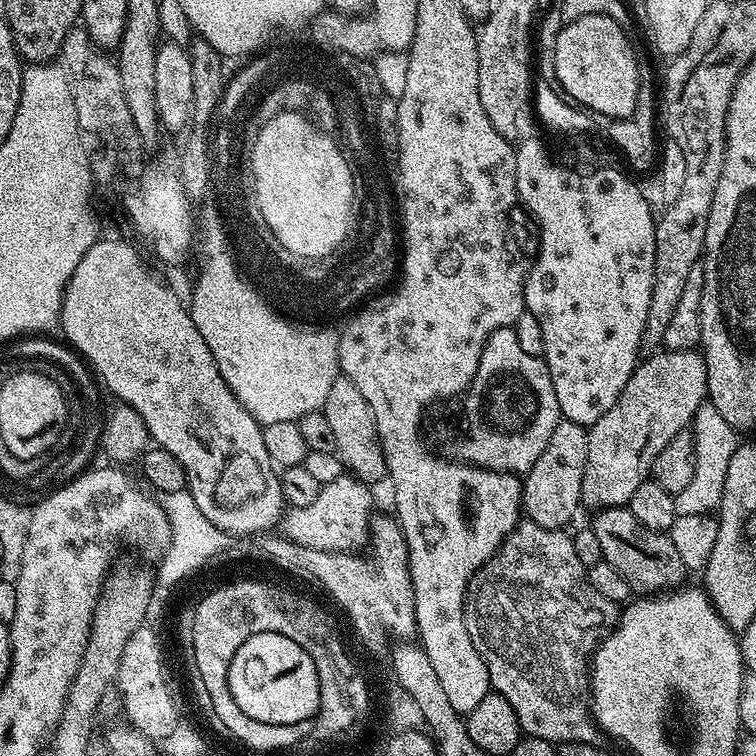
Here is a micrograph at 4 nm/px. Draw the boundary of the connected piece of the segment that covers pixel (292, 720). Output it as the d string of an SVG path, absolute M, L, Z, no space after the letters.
M280 632L254 633L234 654L228 671L230 694L234 694L234 702L242 706L250 718L258 718L258 722L271 724L304 724L311 721L319 710L316 704L316 672L312 672L312 660L296 648L296 644L288 644L288 637L280 640Z

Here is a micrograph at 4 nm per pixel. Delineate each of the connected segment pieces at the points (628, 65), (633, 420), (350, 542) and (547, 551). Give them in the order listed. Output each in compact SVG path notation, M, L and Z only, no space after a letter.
M578 16L558 34L555 69L569 101L601 118L621 120L638 102L638 53L628 41L629 33L608 16Z
M656 350L652 356L641 359L630 374L630 382L622 386L622 394L618 394L618 402L598 418L587 429L588 445L586 446L586 474L582 474L581 505L585 509L599 510L601 508L623 508L634 498L634 490L642 486L642 482L649 479L654 458L674 434L685 431L692 423L692 415L700 405L705 403L708 394L708 367L703 355L699 351L669 352Z
M351 474L340 476L340 484L321 484L318 498L314 498L308 508L289 507L285 511L282 517L283 535L319 552L356 552L363 549L370 540L370 521L374 515L372 492L369 485Z
M521 519L505 538L500 551L468 583L464 621L474 650L486 662L491 691L502 694L514 706L523 735L546 738L546 742L557 746L566 742L595 744L601 739L602 733L592 719L590 707L590 657L598 641L616 627L618 606L590 586L588 569L578 562L572 536L567 531Z

